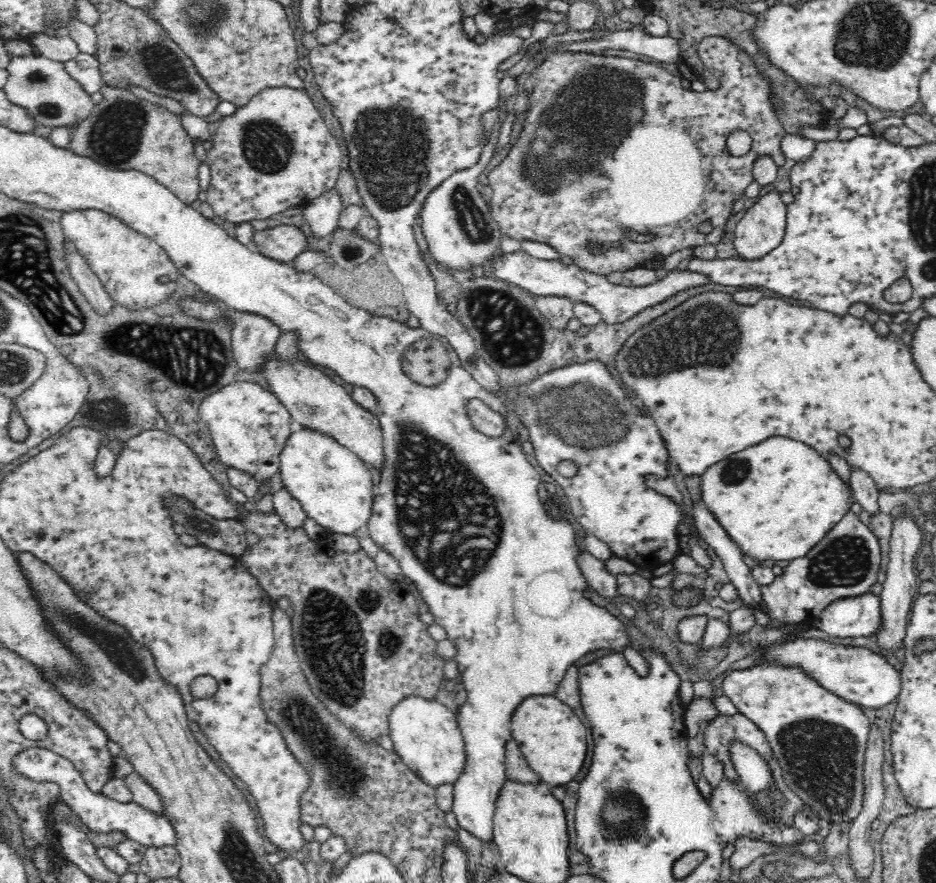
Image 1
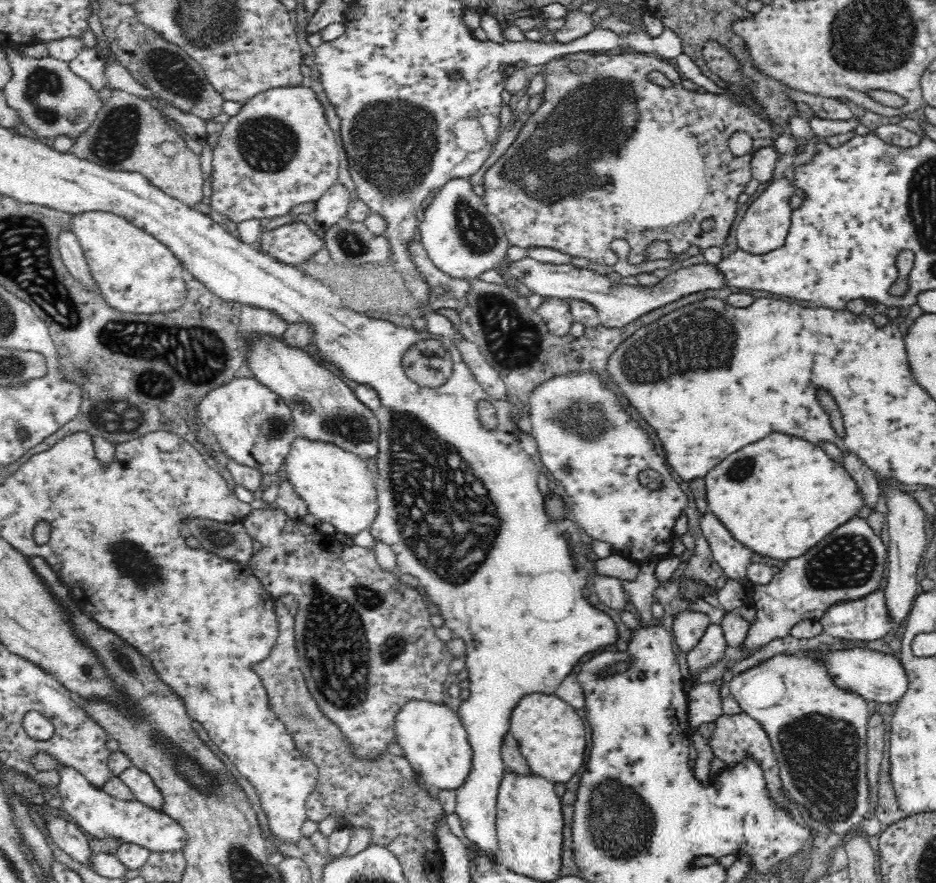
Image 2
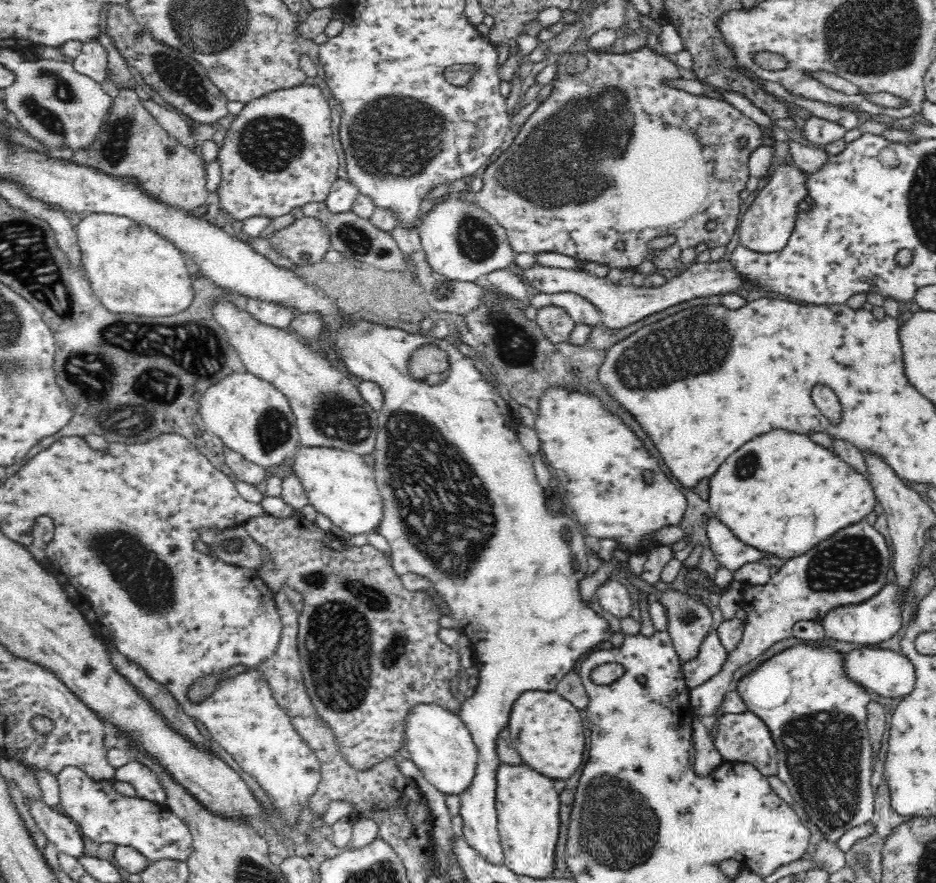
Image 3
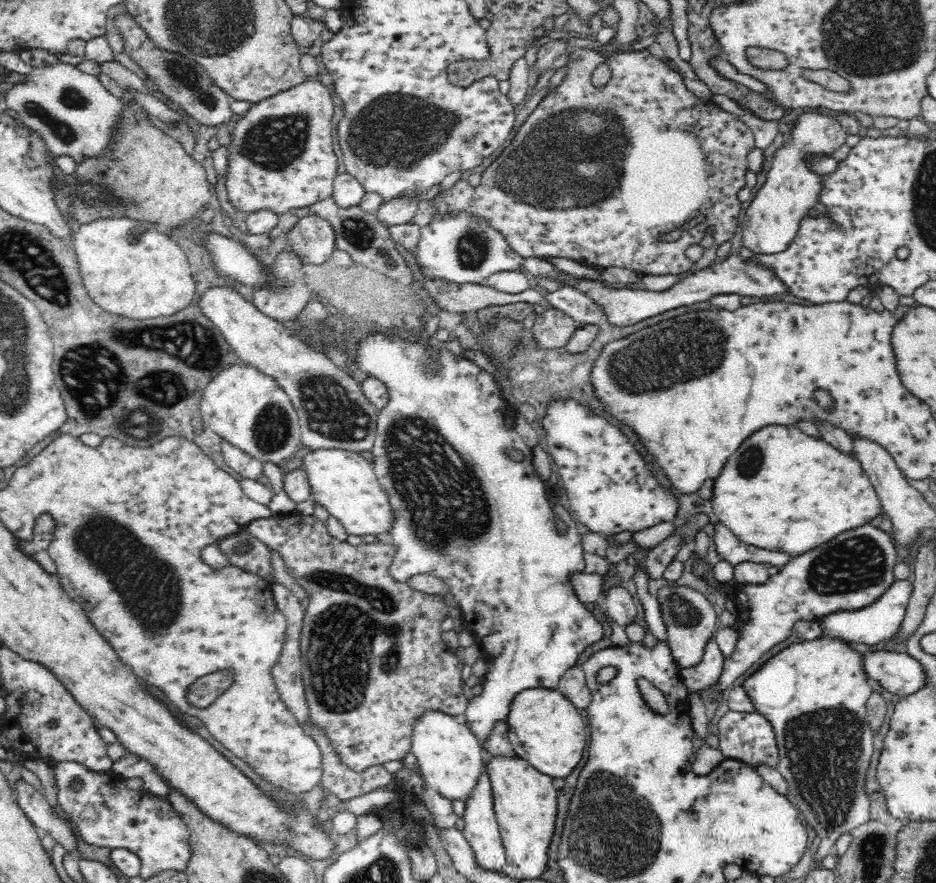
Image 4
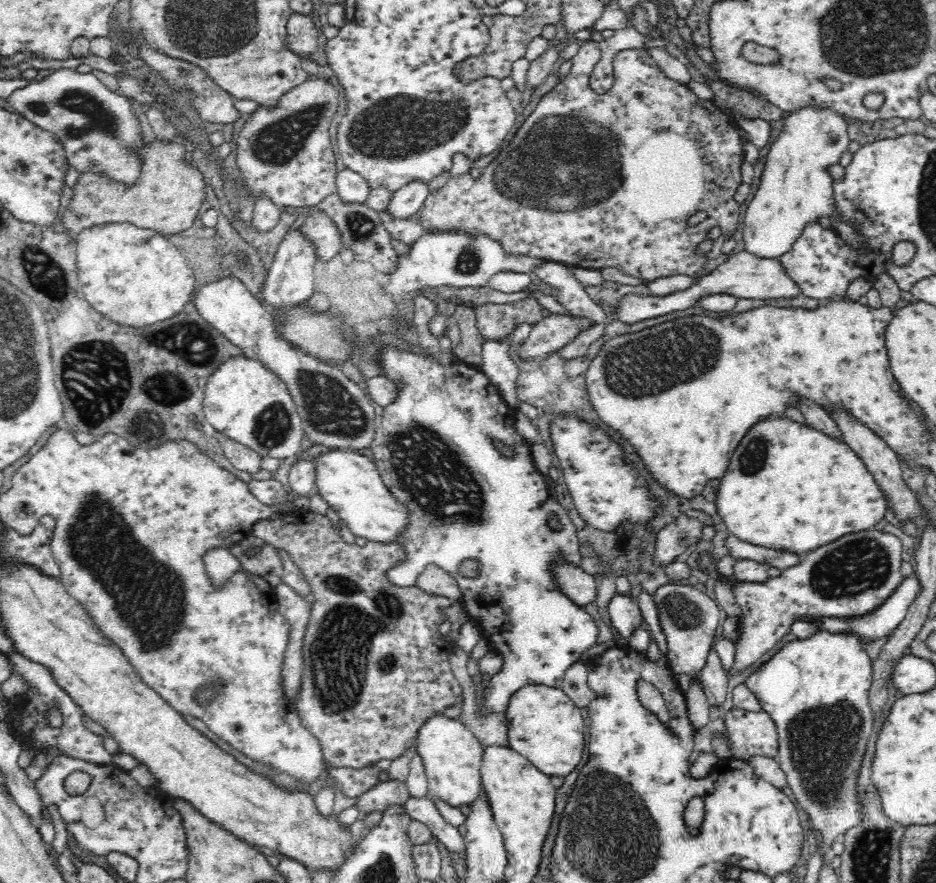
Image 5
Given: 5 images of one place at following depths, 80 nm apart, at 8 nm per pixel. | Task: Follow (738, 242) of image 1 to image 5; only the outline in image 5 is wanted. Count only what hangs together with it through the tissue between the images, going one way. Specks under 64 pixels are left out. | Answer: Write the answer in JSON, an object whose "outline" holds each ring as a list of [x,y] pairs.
{"outline":[[[804,105],[798,110],[792,111],[790,116],[786,115],[782,130],[776,136],[776,140],[770,143],[758,190],[755,191],[752,201],[744,212],[744,220],[742,220],[744,251],[751,252],[760,258],[779,258],[792,250],[794,242],[801,237],[802,232],[810,224],[818,224],[822,218],[845,222],[846,226],[850,226],[855,232],[860,230],[860,225],[854,218],[843,221],[841,210],[834,197],[835,180],[832,180],[832,176],[830,176],[830,168],[839,164],[840,156],[848,152],[850,141],[848,120],[832,107]]]}

